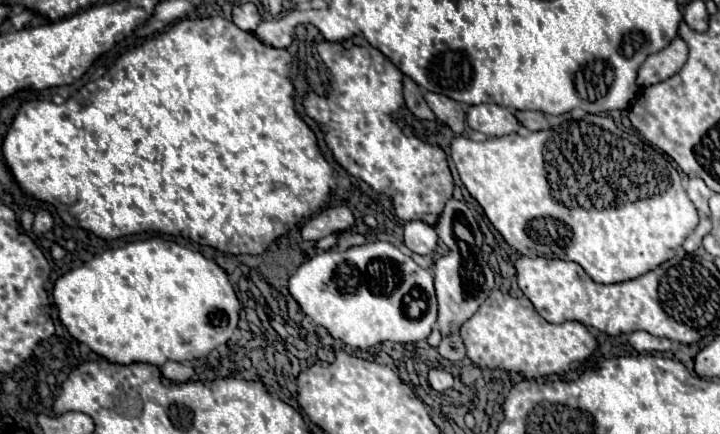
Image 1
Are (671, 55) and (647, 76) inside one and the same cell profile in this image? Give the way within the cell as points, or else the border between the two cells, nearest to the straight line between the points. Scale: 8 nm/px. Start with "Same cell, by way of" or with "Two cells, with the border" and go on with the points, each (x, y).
Same cell, by way of (647, 67)

